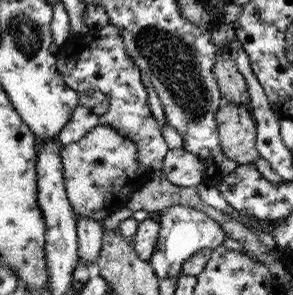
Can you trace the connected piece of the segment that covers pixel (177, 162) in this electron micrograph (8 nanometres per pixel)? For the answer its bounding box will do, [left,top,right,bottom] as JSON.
[162,148,205,187]

